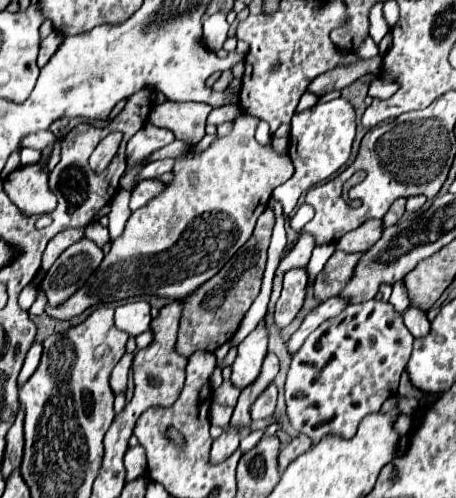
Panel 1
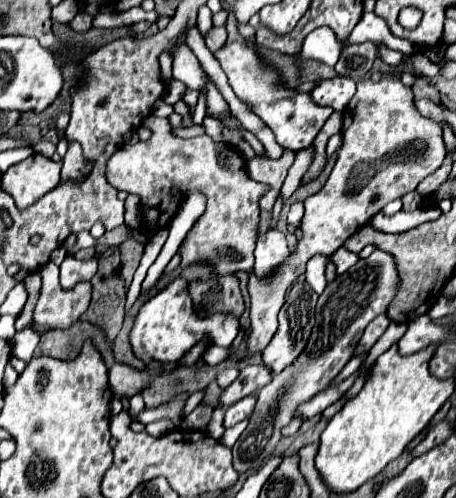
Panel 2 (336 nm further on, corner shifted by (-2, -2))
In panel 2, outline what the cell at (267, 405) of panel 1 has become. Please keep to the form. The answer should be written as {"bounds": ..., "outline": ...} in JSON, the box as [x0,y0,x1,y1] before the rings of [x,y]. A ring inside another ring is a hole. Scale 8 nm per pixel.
{"bounds":[224,397,256,429],"outline":[[[244,397],[244,399],[240,399],[238,403],[230,405],[230,407],[226,409],[226,415],[224,415],[224,417],[226,417],[224,427],[228,429],[228,427],[236,425],[238,421],[250,417],[252,411],[254,411],[254,405],[256,405],[256,397]]]}

